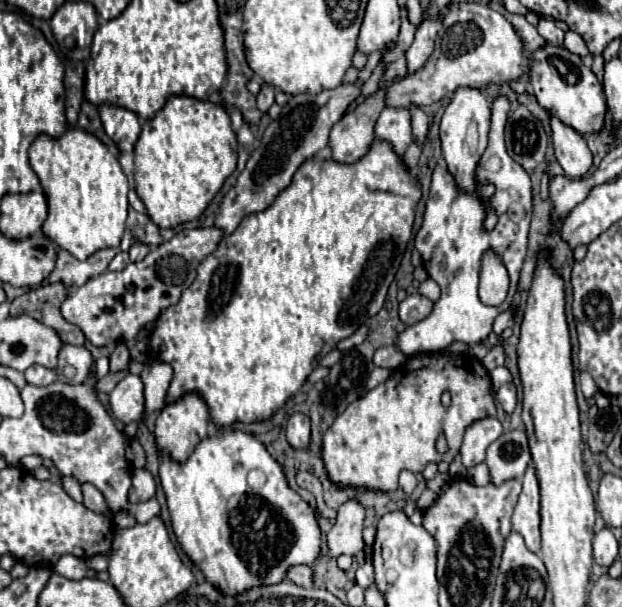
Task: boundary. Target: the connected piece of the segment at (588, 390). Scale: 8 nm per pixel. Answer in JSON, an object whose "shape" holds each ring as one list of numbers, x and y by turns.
{"shape":[[581,371,581,391,583,391,583,395,585,395,587,399,597,393,597,385,595,385,593,377,591,377,587,371]]}

